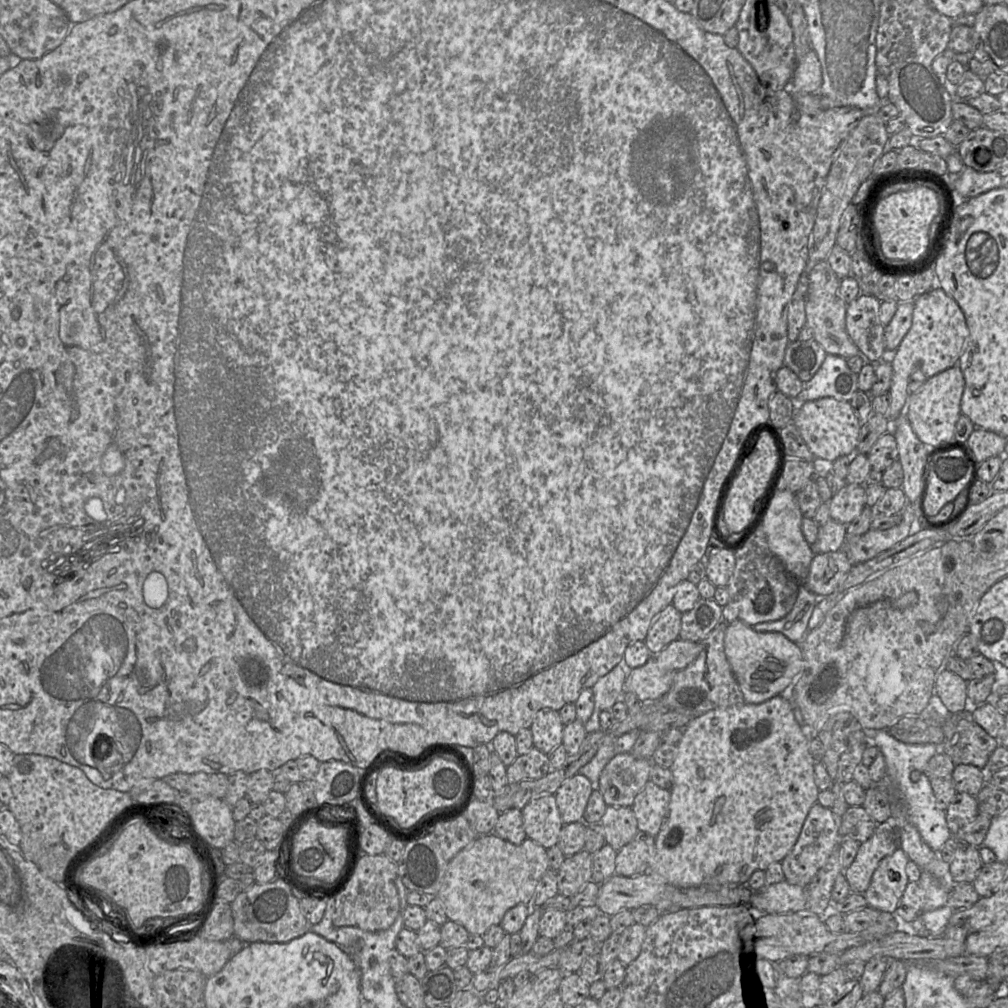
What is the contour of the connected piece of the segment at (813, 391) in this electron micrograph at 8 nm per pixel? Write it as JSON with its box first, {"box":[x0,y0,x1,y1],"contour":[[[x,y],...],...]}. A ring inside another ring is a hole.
{"box":[794,354,858,408],"contour":[[[827,354],[816,374],[804,383],[802,391],[794,399],[798,408],[807,401],[831,397],[849,401],[858,389],[858,375],[847,365],[844,358]]]}

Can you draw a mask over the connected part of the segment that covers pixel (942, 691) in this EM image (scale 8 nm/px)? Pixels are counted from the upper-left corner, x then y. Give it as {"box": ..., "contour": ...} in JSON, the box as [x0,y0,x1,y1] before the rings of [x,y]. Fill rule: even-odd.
{"box":[934,668,970,714],"contour":[[[947,668],[937,676],[934,693],[950,714],[970,707],[967,696],[967,683],[966,680]]]}

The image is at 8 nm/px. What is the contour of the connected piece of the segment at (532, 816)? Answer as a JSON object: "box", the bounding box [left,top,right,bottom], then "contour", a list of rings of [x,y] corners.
{"box":[521,795,564,849],"contour":[[[554,795],[536,797],[521,811],[527,838],[546,849],[557,845],[564,823]]]}

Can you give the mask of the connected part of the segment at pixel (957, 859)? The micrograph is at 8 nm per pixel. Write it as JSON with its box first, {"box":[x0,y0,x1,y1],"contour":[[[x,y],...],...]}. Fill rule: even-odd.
{"box":[949,844,984,883],"contour":[[[960,844],[949,863],[951,881],[954,883],[972,883],[983,865],[984,863],[979,854],[979,847]]]}

